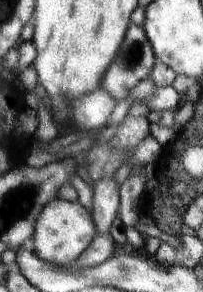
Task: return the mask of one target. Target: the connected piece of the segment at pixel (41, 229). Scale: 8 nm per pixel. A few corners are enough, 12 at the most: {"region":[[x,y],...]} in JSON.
{"region":[[53,199],[39,213],[32,250],[69,266],[97,235],[79,202]]}

